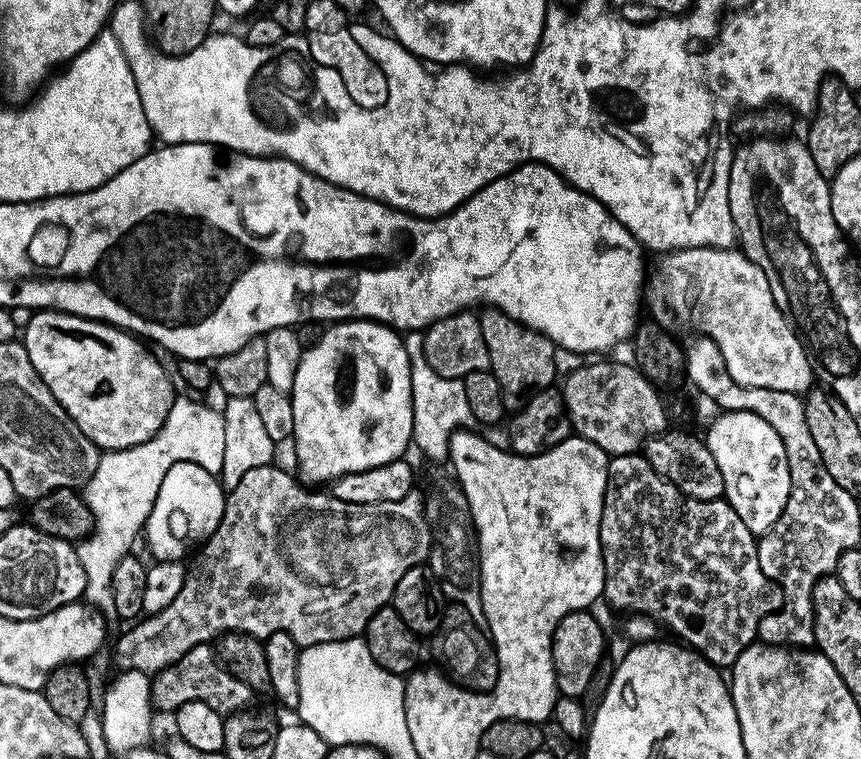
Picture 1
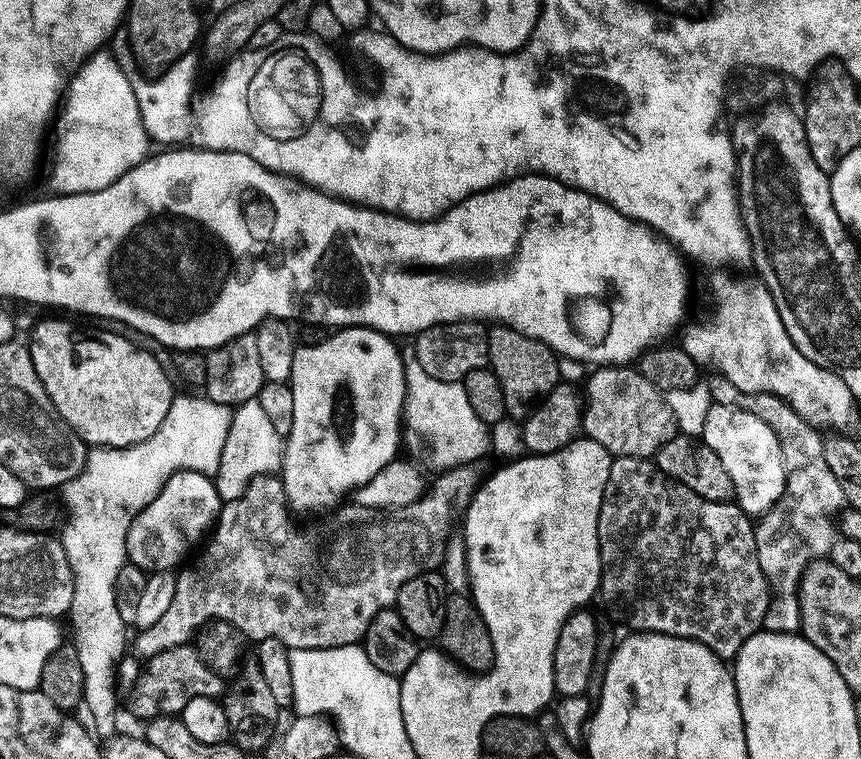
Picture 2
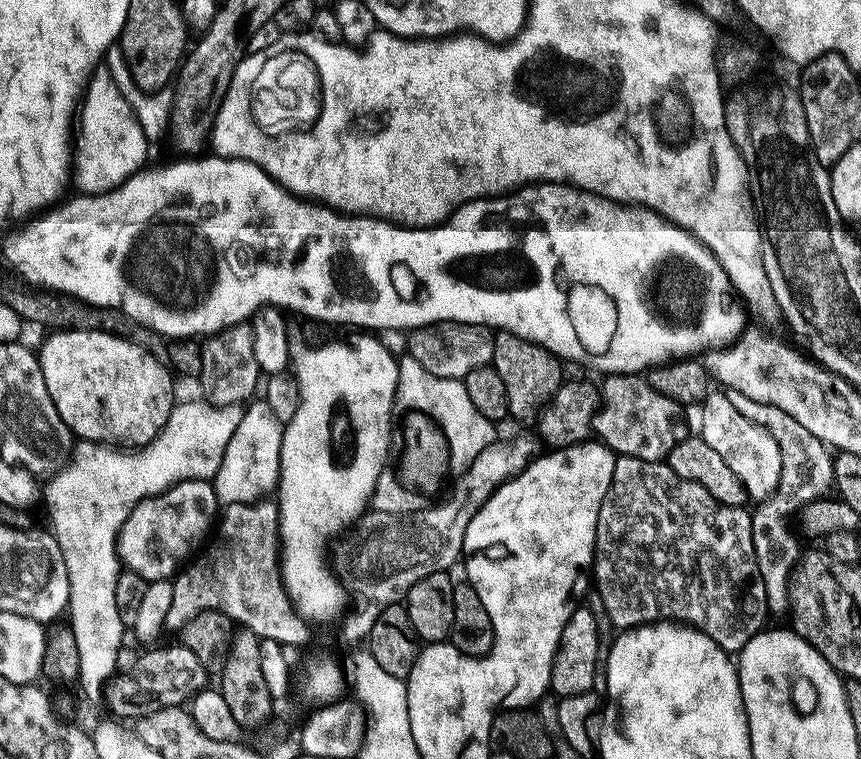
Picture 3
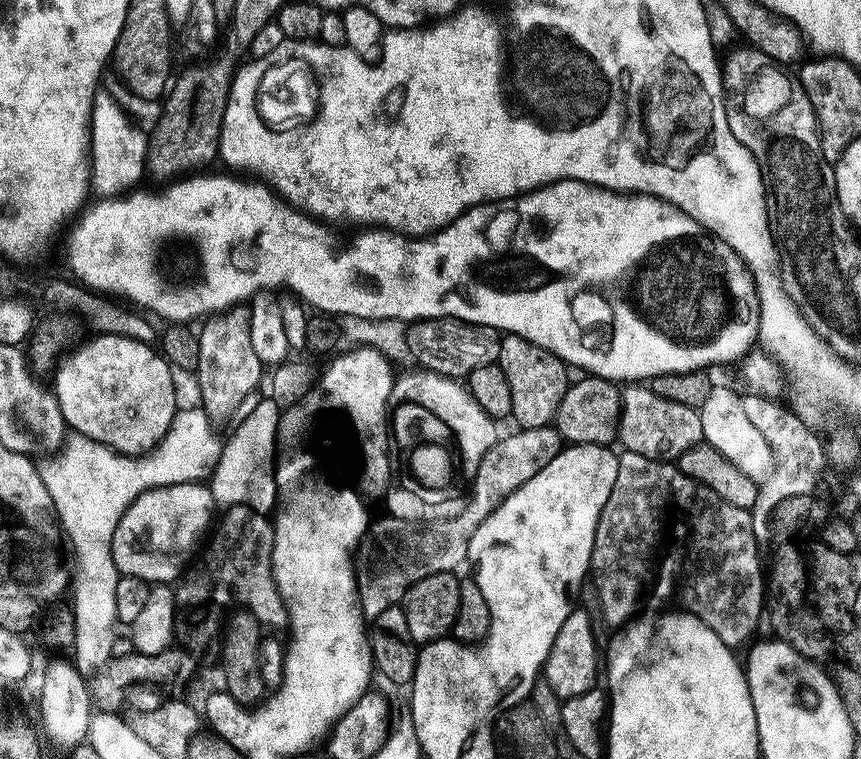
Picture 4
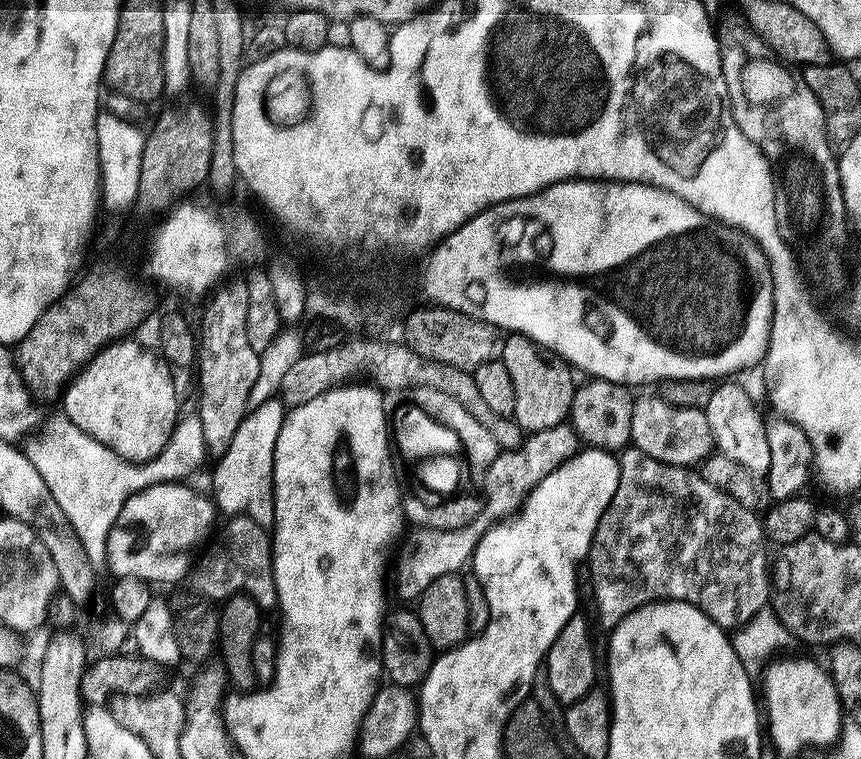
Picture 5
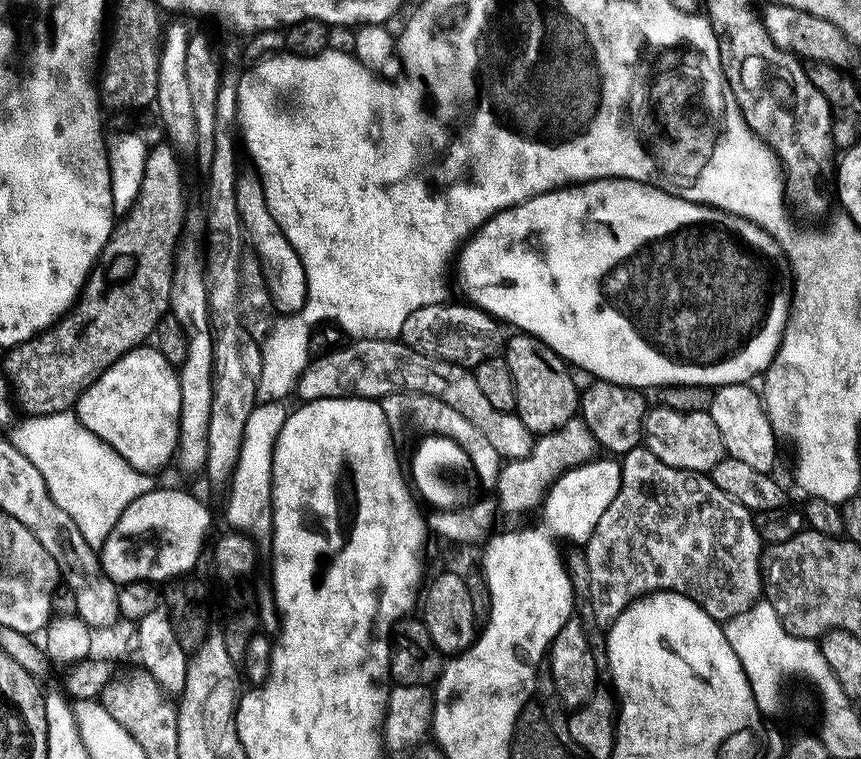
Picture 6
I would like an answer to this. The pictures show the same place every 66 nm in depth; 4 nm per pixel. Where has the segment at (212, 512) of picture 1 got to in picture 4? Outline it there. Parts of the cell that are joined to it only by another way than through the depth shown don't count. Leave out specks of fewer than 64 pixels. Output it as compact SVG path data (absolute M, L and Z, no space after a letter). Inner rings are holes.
M203 483L172 484L168 488L151 488L143 492L122 514L112 539L112 557L116 571L122 576L137 576L152 584L167 584L175 581L185 571L184 563L196 548L196 543L204 536L208 523L212 520L214 501L211 487Z

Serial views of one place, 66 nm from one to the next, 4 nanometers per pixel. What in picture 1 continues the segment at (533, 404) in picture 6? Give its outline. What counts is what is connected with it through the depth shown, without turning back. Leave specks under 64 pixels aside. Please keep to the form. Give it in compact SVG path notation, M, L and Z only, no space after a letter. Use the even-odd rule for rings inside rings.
M485 307L479 313L482 338L486 338L486 350L490 350L490 370L504 391L505 409L515 410L522 401L543 388L553 387L556 380L556 355L558 349L550 338L527 328L522 322L510 318L497 308Z

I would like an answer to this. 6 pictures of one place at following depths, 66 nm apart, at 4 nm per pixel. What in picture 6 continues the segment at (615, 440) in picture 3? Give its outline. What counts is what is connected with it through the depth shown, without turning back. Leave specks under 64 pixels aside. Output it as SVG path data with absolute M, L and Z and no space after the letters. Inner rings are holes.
M663 406L655 407L649 407L644 413L643 447L652 451L662 462L666 462L666 466L674 466L687 472L711 473L712 467L726 455L722 434L711 411L679 412Z

